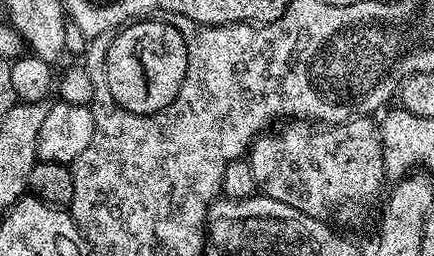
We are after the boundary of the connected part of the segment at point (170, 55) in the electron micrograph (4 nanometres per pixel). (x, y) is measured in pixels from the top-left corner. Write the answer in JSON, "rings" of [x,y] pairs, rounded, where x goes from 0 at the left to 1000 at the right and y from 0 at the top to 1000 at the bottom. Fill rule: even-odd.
{"rings":[[[376,74],[306,82],[265,141],[244,199],[244,316],[260,387],[318,449],[350,449],[406,387],[433,266],[433,184],[422,125]]]}

